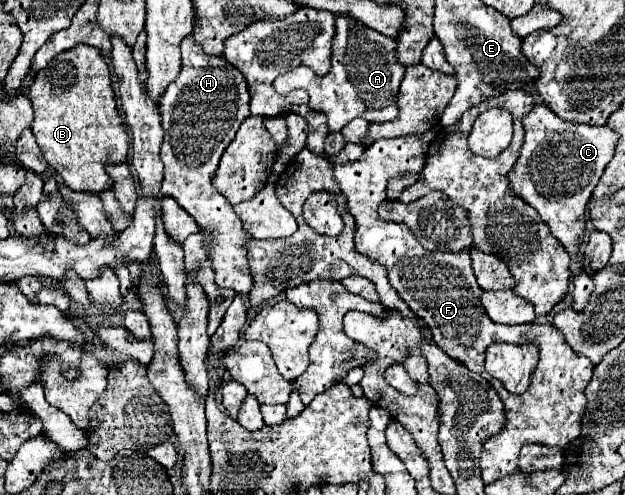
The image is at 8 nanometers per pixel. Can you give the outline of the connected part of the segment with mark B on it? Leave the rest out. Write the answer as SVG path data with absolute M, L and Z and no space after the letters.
M79 44L71 50L57 54L41 72L37 72L35 82L29 88L29 98L33 102L35 120L31 132L49 162L49 166L63 178L63 182L75 192L103 192L111 188L111 178L105 172L107 164L125 162L129 150L129 134L117 112L115 92L111 86L111 72L103 54L95 46Z

